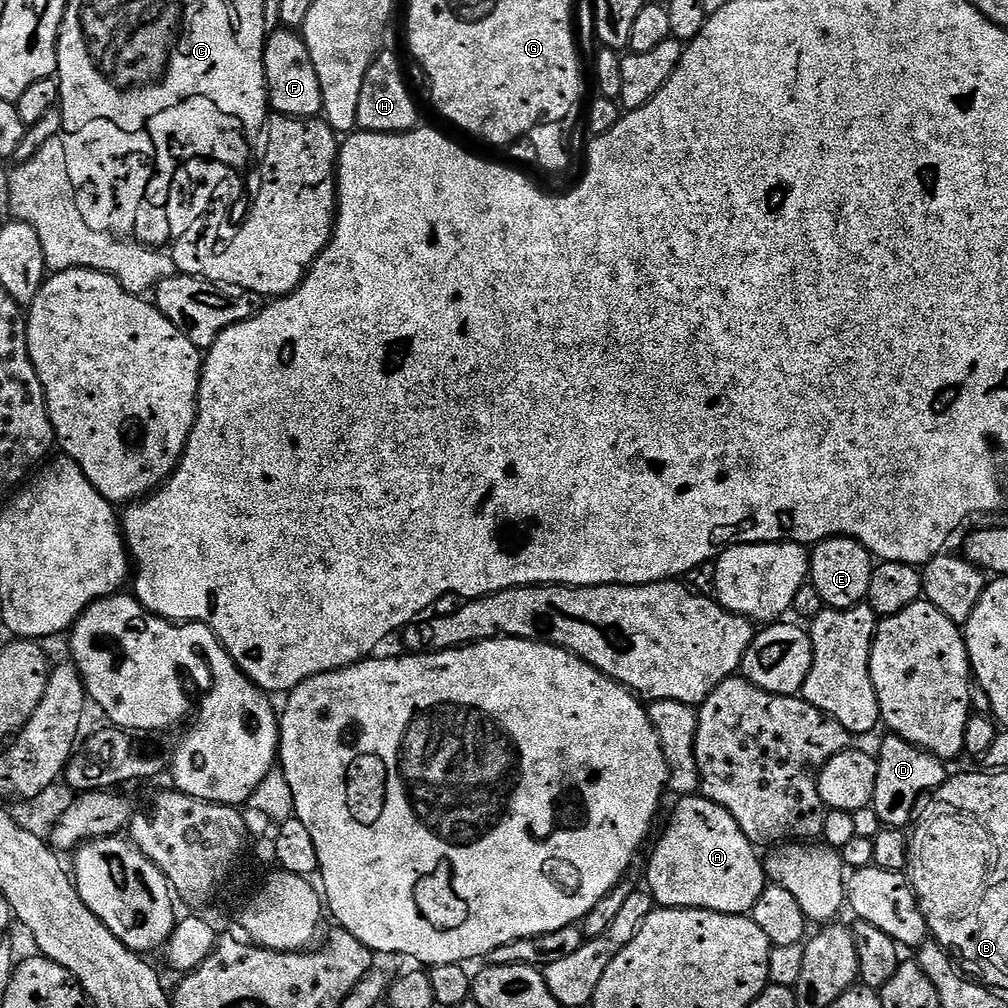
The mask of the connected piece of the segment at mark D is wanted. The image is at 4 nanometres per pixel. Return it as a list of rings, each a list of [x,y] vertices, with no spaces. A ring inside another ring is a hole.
[[[888,734],[885,737],[876,756],[878,778],[874,782],[870,807],[877,812],[881,825],[907,829],[913,823],[914,813],[921,801],[937,788],[942,787],[945,780],[949,779],[950,772],[944,769],[947,768],[945,761],[931,756],[918,745],[911,744],[909,740],[904,740],[895,734]],[[916,803],[918,803],[917,808]],[[912,811],[914,811],[913,816]]]

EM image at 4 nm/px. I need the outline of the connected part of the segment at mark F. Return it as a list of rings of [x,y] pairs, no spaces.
[[[278,27],[277,32],[269,31],[264,42],[264,77],[268,83],[268,103],[273,113],[281,116],[297,118],[316,118],[324,111],[322,106],[322,86],[318,82],[318,74],[314,70],[314,62],[310,62],[310,50],[306,50],[306,42],[299,31]]]

